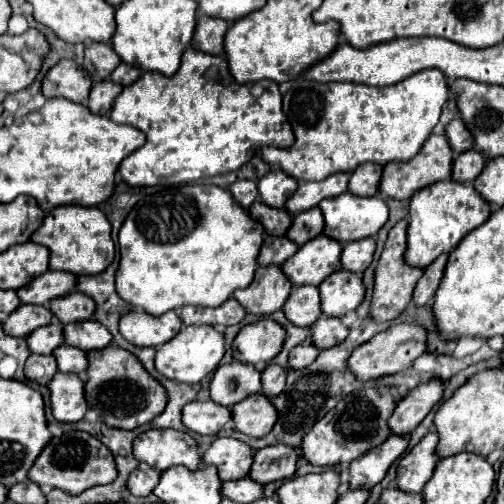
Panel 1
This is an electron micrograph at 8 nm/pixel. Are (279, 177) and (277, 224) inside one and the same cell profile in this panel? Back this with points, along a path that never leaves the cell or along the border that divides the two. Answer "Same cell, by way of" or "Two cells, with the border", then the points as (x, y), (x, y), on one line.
Two cells, with the border (260, 198), (261, 201), (264, 201), (264, 204), (267, 204), (272, 208), (284, 207)

